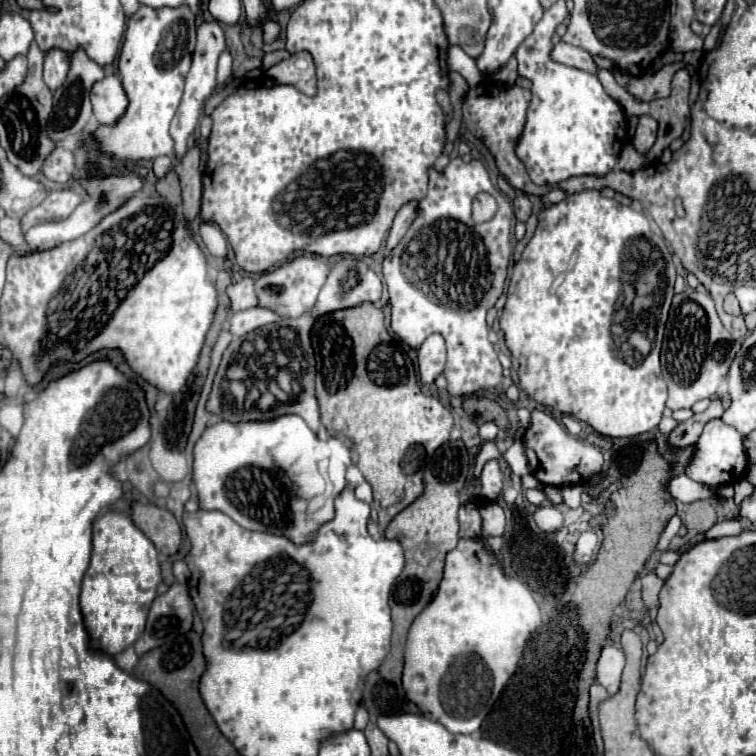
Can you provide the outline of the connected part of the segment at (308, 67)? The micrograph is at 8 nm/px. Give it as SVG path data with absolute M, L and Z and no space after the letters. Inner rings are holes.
M307 51L295 53L289 59L273 65L267 71L269 77L273 77L277 83L295 85L301 93L313 97L317 93L317 77L315 77L315 65Z

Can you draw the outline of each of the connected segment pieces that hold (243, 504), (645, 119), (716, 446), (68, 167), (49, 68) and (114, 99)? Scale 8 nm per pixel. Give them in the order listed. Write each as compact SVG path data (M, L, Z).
M285 415L277 421L229 425L219 421L205 429L193 447L193 483L201 509L217 509L251 531L285 535L293 543L305 543L315 537L321 523L333 519L333 499L345 487L345 469L351 463L351 447L341 437L319 439L301 417Z
M641 115L639 125L637 125L637 133L633 137L635 149L645 155L651 149L651 145L655 143L655 137L657 137L657 121L649 115Z
M711 419L705 425L699 441L695 443L695 453L685 467L685 473L693 481L699 481L703 485L715 485L717 473L731 473L731 477L735 481L739 481L745 475L747 465L749 465L749 461L747 461L747 451L743 445L743 435L735 427L723 423L721 419Z
M57 145L55 151L45 159L43 175L55 183L67 183L73 179L73 173L75 173L75 155Z
M49 49L45 53L45 63L43 63L43 79L47 87L53 91L65 81L65 73L69 71L69 53L63 49Z
M107 75L93 85L91 105L97 121L105 125L115 123L121 117L121 113L125 113L127 97L117 75Z

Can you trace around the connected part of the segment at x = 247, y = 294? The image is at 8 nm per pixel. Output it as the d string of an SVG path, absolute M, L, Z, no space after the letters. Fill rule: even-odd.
M251 277L231 283L227 287L227 295L231 299L231 311L243 311L243 309L257 307L257 297L253 293L253 279Z

